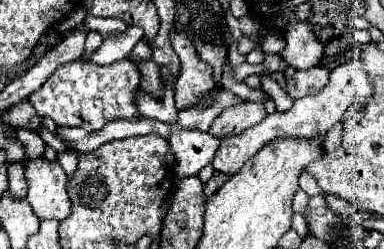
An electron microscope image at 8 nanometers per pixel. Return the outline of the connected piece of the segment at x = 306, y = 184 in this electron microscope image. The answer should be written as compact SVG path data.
M302 173L302 177L300 177L300 189L302 189L308 197L314 197L314 195L322 193L322 191L320 191L320 185L316 183L316 179L314 179L310 173Z

